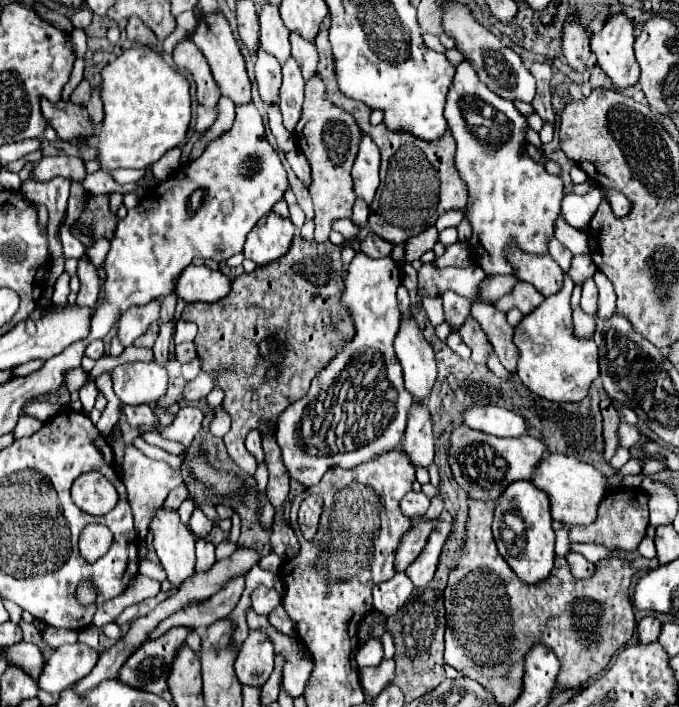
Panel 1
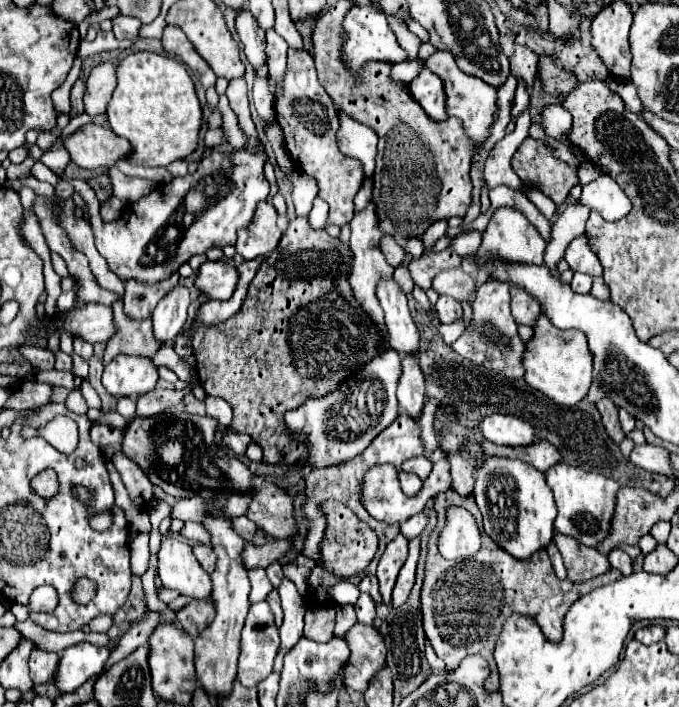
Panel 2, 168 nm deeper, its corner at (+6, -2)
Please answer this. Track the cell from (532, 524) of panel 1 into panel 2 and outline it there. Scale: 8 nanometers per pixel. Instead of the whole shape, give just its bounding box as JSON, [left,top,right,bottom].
[474,457,556,561]

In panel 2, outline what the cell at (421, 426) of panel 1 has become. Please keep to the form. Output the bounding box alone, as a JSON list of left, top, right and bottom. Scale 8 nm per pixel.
[398,357,424,421]

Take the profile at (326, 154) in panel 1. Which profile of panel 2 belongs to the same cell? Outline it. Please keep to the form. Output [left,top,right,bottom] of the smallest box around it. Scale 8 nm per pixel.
[276,51,364,227]

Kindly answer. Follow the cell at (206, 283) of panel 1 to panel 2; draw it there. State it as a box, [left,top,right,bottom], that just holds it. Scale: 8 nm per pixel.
[194,261,238,299]

